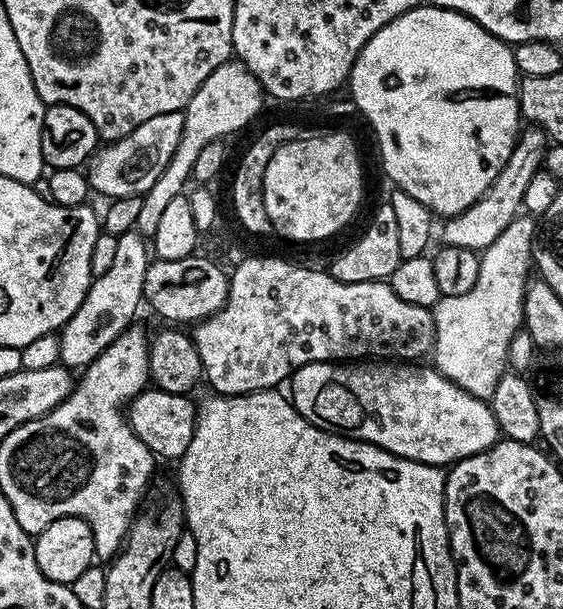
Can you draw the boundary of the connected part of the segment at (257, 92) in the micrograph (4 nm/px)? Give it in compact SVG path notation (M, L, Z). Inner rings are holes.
M239 60L226 61L218 68L214 68L214 72L210 72L210 76L206 76L206 80L198 88L198 92L194 92L194 96L182 111L184 116L182 140L178 144L174 156L170 156L170 164L166 164L166 172L162 172L162 176L158 176L158 180L154 180L154 184L142 196L142 209L138 211L136 217L135 233L140 234L146 240L152 239L154 232L158 232L158 220L162 216L163 210L170 204L170 200L174 200L174 196L185 193L186 188L184 188L184 185L187 182L189 184L192 178L192 169L198 157L198 152L202 151L206 144L227 139L227 134L236 134L243 126L250 125L259 116L264 101L266 101L266 98L262 93L260 81Z

